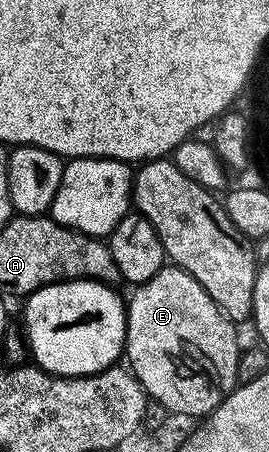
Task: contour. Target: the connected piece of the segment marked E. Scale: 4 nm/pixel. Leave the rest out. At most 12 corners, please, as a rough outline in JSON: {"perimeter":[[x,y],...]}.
{"perimeter":[[182,269],[126,305],[147,396],[201,419],[237,386],[235,322]]}

